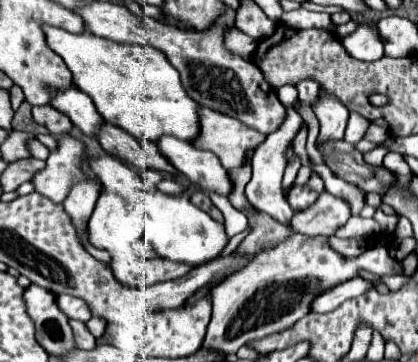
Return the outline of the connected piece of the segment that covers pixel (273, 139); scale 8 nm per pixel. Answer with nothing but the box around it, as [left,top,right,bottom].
[245,108,303,226]

